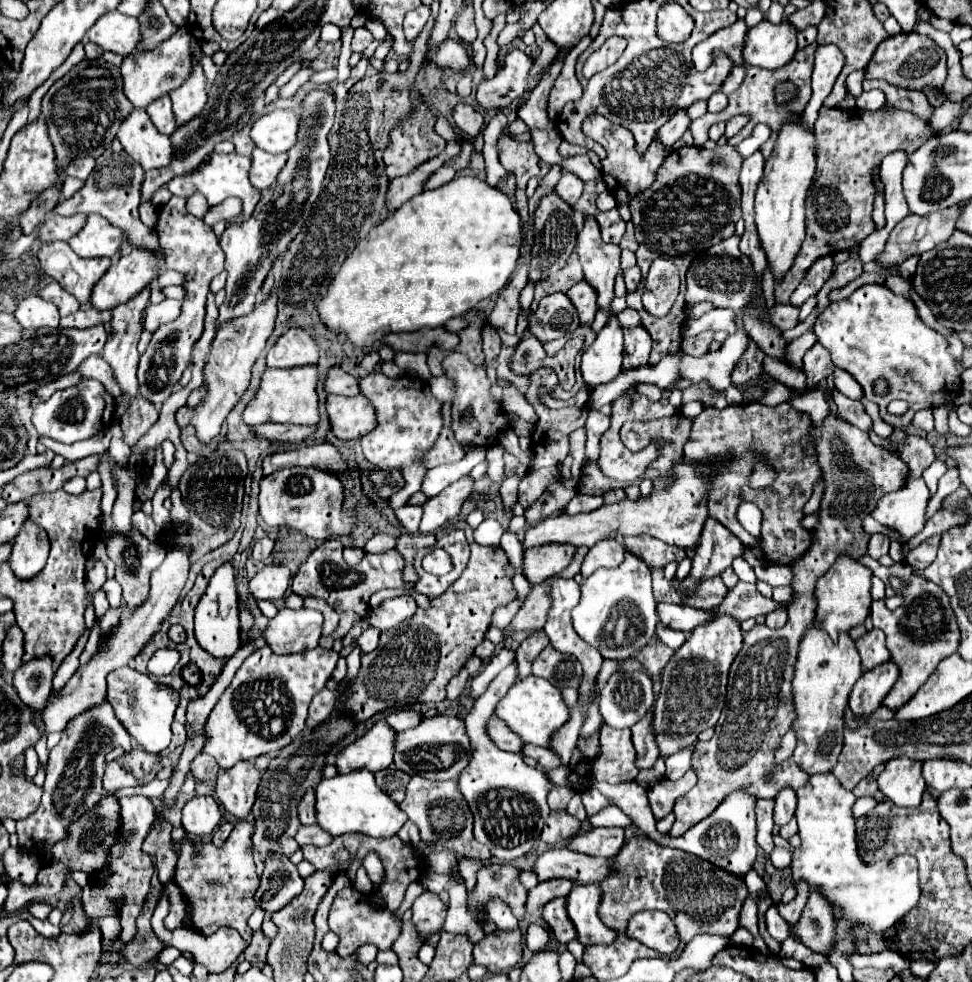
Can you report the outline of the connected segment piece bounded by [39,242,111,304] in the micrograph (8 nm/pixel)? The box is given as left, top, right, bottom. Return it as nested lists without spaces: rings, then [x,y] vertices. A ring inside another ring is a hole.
[[[49,242],[39,250],[41,268],[81,304],[91,302],[93,286],[109,270],[109,258],[79,258],[67,242]]]

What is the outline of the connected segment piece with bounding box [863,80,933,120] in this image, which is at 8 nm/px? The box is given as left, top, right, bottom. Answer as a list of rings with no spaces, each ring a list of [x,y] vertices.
[[[865,80],[863,82],[863,90],[873,90],[873,88],[879,88],[885,92],[887,96],[887,106],[893,106],[893,108],[899,108],[899,110],[905,110],[917,114],[922,120],[929,120],[931,114],[933,114],[933,108],[929,106],[925,95],[918,91],[903,90],[899,86],[893,86],[885,80]]]

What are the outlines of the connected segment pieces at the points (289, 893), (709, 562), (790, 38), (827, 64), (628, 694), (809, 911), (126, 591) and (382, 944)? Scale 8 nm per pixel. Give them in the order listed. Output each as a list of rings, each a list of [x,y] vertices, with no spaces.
[[[271,854],[265,862],[263,874],[259,878],[259,888],[255,890],[255,902],[267,914],[275,914],[287,906],[303,890],[303,878],[297,866],[281,854]]]
[[[709,518],[701,534],[701,546],[695,550],[691,572],[681,582],[681,590],[693,596],[701,582],[719,576],[743,552],[745,546],[721,522]]]
[[[761,20],[749,30],[745,44],[745,66],[761,66],[769,70],[781,68],[793,60],[795,52],[797,30],[789,24],[789,20],[783,20],[781,24]]]
[[[827,44],[819,46],[815,54],[815,70],[813,70],[813,96],[805,108],[805,126],[813,130],[813,122],[817,120],[817,112],[823,106],[823,100],[831,94],[837,76],[845,66],[845,54],[839,46]]]
[[[617,672],[599,694],[601,716],[611,728],[631,728],[653,704],[651,678],[645,672]]]
[[[809,894],[795,932],[807,948],[825,954],[829,942],[833,942],[833,910],[825,906],[825,898],[821,898],[821,894]]]
[[[131,528],[131,532],[127,532],[127,534],[109,534],[103,538],[103,542],[107,546],[107,556],[115,562],[115,580],[123,588],[123,606],[127,608],[127,612],[133,612],[149,598],[151,572],[157,566],[161,566],[161,562],[167,556],[167,550],[165,550],[165,546],[161,546],[157,542],[149,542],[135,528]]]
[[[343,888],[337,892],[329,914],[329,928],[339,936],[337,954],[343,958],[351,956],[363,944],[375,944],[379,950],[389,950],[400,935],[402,924],[399,918],[395,920],[395,914],[389,908],[373,906],[371,898],[355,888]]]

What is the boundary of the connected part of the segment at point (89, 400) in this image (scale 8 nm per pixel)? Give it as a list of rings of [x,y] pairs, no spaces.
[[[81,380],[77,386],[65,388],[65,390],[57,390],[47,402],[39,404],[33,410],[33,426],[37,428],[37,432],[41,436],[49,434],[53,440],[63,442],[63,444],[73,444],[79,440],[87,440],[93,434],[97,434],[103,428],[109,426],[109,422],[113,420],[113,406],[115,400],[113,396],[105,390],[105,386],[97,380]]]

